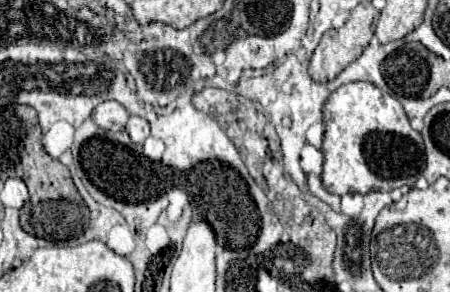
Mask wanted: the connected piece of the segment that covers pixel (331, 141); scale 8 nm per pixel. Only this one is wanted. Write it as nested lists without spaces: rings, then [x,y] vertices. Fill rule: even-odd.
[[[348,82],[336,88],[322,106],[324,114],[324,166],[322,184],[332,194],[372,190],[394,190],[402,186],[414,186],[424,172],[424,142],[422,136],[412,130],[402,104],[382,94],[370,82]]]

